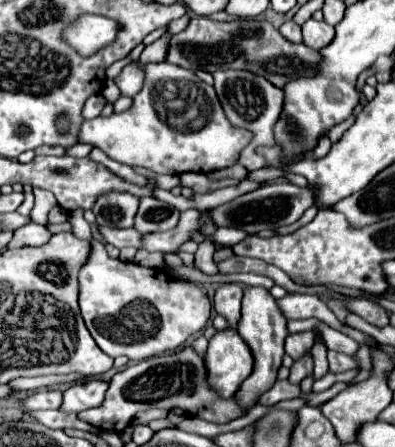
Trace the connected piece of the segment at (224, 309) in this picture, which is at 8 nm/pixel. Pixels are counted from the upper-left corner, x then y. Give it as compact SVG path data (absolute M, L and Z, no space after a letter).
M221 284L215 292L215 310L219 316L223 316L229 322L231 330L237 330L237 322L241 318L241 298L243 298L243 288L235 284Z

